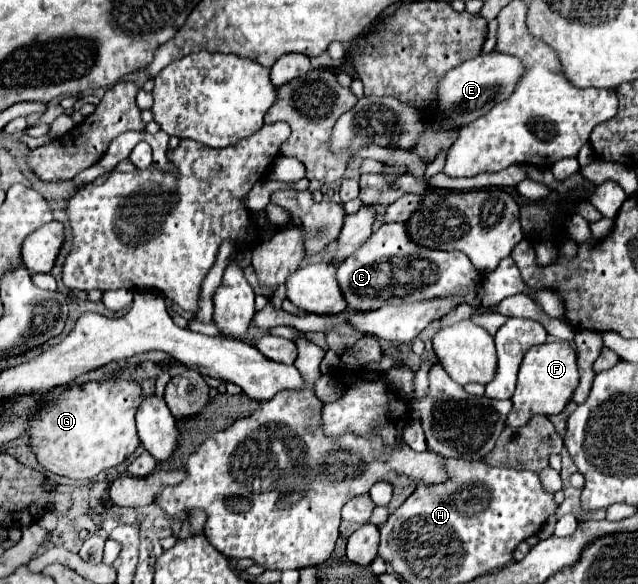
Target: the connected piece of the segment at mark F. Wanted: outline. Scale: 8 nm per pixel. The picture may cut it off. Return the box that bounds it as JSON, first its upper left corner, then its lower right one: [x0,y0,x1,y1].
[507,341,579,427]

